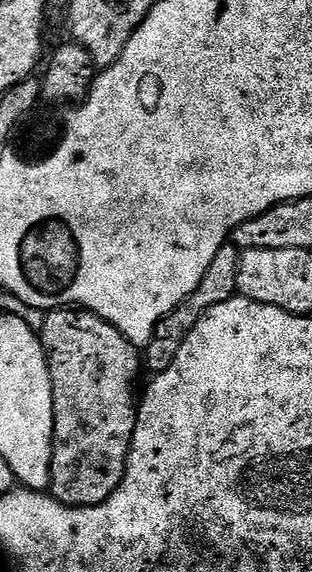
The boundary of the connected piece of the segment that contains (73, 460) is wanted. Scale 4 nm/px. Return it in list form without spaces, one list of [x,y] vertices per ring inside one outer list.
[[[79,307],[51,310],[45,316],[44,327],[38,333],[48,360],[52,398],[54,399],[54,431],[52,432],[52,462],[48,472],[51,496],[63,505],[101,505],[120,485],[132,436],[136,426],[138,393],[132,388],[136,376],[142,373],[142,353],[131,345],[110,323]]]

